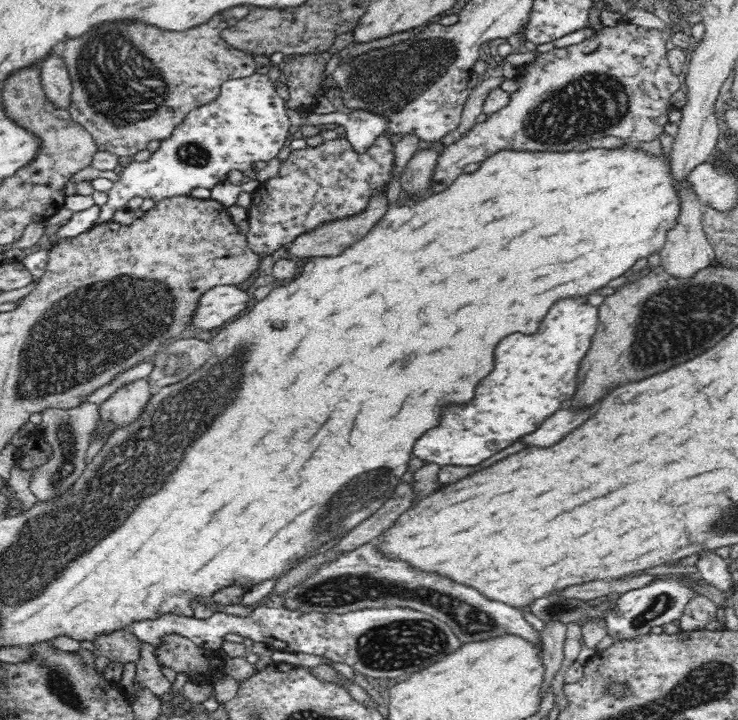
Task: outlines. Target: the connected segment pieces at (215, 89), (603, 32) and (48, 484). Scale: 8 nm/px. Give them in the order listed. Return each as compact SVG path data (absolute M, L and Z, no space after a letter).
M216 14L212 20L208 20L200 26L188 28L186 32L164 32L164 30L158 30L154 26L114 22L114 24L102 24L102 26L90 30L88 34L84 34L76 40L66 40L64 42L64 62L66 62L66 68L70 72L70 80L72 80L72 106L70 106L70 112L66 116L79 123L92 136L98 151L111 152L118 157L130 156L140 152L140 150L146 150L146 144L152 140L168 140L172 136L174 128L184 122L192 110L196 110L204 104L212 104L212 100L218 98L221 86L227 80L244 78L257 72L257 63L252 55L231 47L223 39L222 32L227 27L226 19L222 14Z
M619 22L614 27L602 27L599 31L588 32L587 39L567 46L554 47L544 53L535 52L535 58L517 67L518 90L511 94L508 106L492 114L485 122L475 125L461 140L452 142L438 155L438 164L431 175L432 192L446 190L456 178L463 174L468 164L482 163L495 152L514 150L548 150L568 152L589 139L600 136L618 137L624 144L650 142L666 130L668 114L672 109L670 97L680 90L683 83L671 68L667 59L666 42L668 33L659 29L646 29L636 24Z
M82 403L74 408L46 408L41 412L42 422L33 430L42 434L47 444L52 447L52 456L44 464L31 469L29 480L30 490L34 493L37 502L52 500L64 494L83 473L86 463L86 450L90 446L91 434L97 428L100 420L98 405Z

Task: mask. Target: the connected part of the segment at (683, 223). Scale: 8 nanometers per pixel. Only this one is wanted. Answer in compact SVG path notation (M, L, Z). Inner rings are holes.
M686 188L680 190L680 198L682 198L682 212L680 212L680 220L678 226L672 228L666 236L666 244L660 252L661 267L676 278L692 278L699 270L710 266L715 262L715 252L710 241L702 230L702 204L698 202L698 196L694 192L688 192Z

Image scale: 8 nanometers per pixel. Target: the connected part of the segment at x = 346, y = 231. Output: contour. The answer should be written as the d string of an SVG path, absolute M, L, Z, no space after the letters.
M384 191L376 193L368 201L367 207L362 212L344 219L331 220L311 230L312 232L306 232L306 234L298 236L298 238L286 246L279 254L287 258L292 258L292 260L308 260L312 257L338 256L343 250L346 250L348 246L352 246L354 242L362 240L362 238L370 232L370 228L375 226L387 210L387 193Z

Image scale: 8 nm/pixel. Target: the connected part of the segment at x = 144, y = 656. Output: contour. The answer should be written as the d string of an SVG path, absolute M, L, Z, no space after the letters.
M141 641L140 660L136 663L136 673L134 682L139 682L155 695L161 696L170 692L172 682L160 671L161 664L156 657L154 646Z

